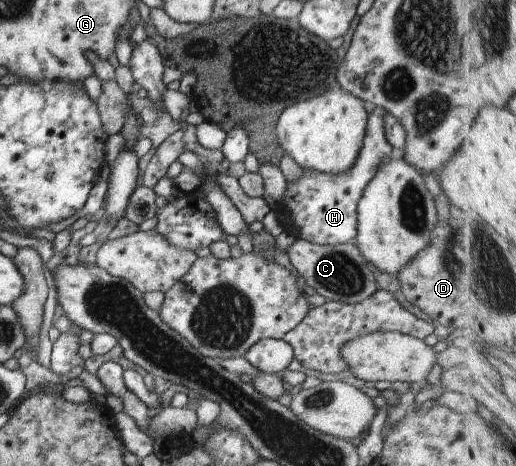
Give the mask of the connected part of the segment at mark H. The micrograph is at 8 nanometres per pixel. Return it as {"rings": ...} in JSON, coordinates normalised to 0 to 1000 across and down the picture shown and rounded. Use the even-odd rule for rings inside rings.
{"rings":[[[729,234],[711,249],[711,275],[705,281],[692,341],[678,365],[663,373],[620,373],[607,365],[587,365],[572,388],[554,388],[552,406],[537,436],[521,448],[537,461],[548,487],[570,513],[591,515],[605,524],[643,528],[663,524],[690,506],[690,444],[703,403],[729,369],[733,352],[750,343],[758,313],[746,298],[742,238]]]}

